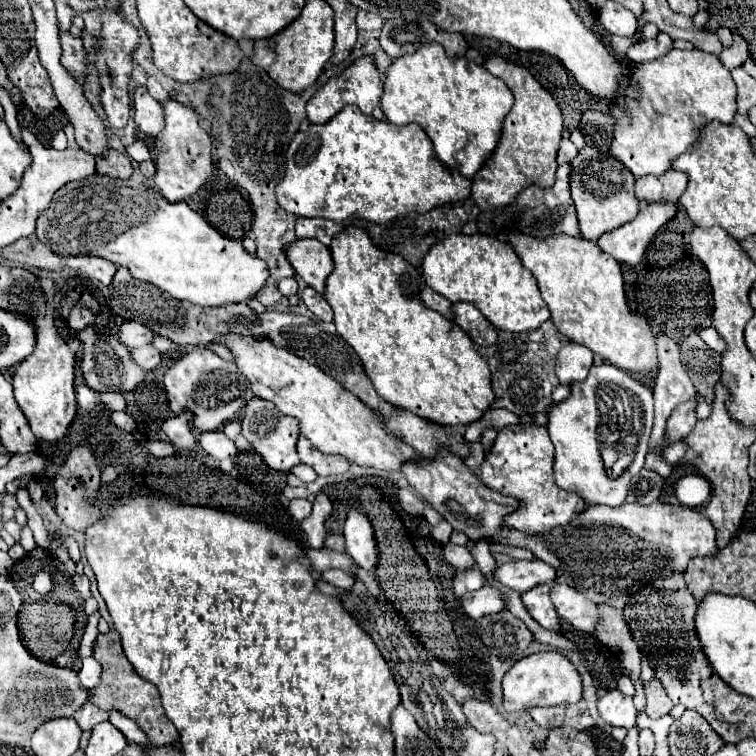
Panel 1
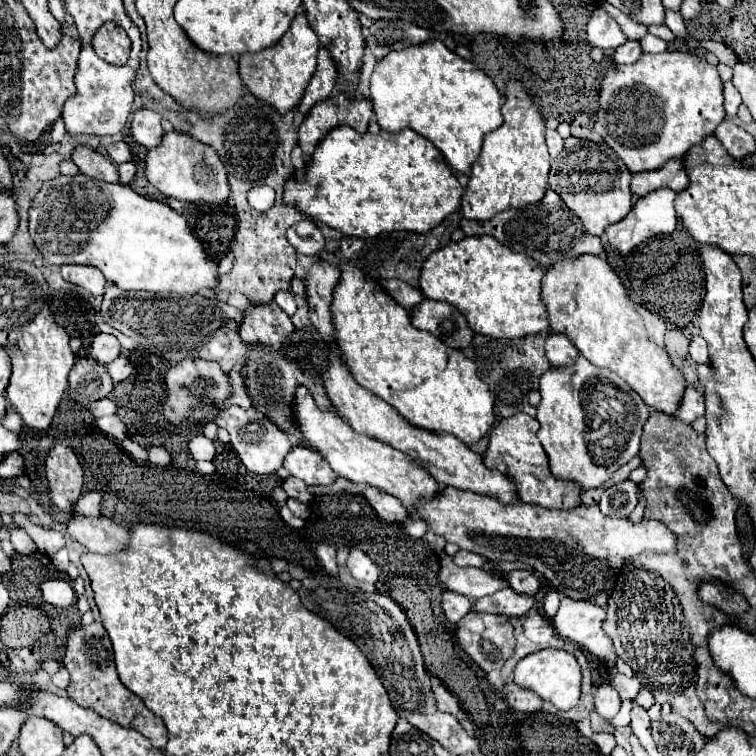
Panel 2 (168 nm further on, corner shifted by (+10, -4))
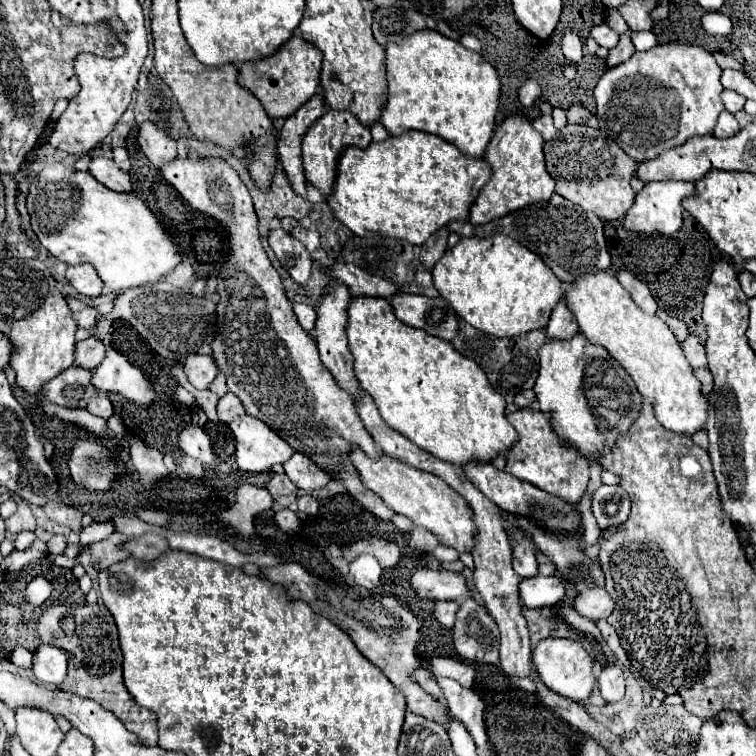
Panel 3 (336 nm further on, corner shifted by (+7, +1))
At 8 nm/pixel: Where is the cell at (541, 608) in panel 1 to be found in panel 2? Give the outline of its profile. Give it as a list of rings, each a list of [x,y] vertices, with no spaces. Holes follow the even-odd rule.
[[[517,570],[517,572],[509,572],[507,574],[509,586],[517,592],[517,594],[527,594],[527,596],[535,596],[539,590],[539,578],[535,576],[535,572],[531,570]]]

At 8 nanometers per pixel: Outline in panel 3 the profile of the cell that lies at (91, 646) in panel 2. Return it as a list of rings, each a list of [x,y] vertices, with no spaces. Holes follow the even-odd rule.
[[[96,603],[96,605],[84,605],[76,607],[74,611],[66,605],[52,605],[50,609],[44,611],[44,615],[38,621],[38,635],[42,643],[52,643],[64,651],[68,651],[68,673],[62,685],[58,687],[60,691],[76,693],[80,697],[92,699],[100,703],[104,709],[112,711],[130,733],[138,735],[140,741],[148,747],[158,745],[158,725],[156,725],[156,715],[150,709],[144,709],[132,701],[132,695],[126,691],[124,681],[122,681],[122,651],[118,643],[118,629],[114,623],[112,613]],[[66,613],[74,613],[76,619],[76,631],[74,635],[66,635],[60,629],[60,619]]]

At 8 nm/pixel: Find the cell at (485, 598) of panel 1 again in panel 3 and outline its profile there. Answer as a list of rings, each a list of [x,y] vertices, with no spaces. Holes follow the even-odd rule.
[[[536,575],[520,583],[522,605],[532,607],[532,609],[554,607],[564,599],[564,595],[566,595],[564,583],[556,575],[550,575],[550,577]]]

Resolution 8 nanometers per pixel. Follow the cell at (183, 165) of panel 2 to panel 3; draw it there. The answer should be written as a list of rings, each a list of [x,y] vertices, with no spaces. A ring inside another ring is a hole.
[[[180,159],[170,161],[160,169],[164,179],[182,195],[188,205],[212,219],[216,219],[222,229],[228,231],[228,243],[230,243],[230,259],[228,265],[220,269],[220,275],[216,277],[216,293],[220,295],[216,303],[216,335],[210,343],[212,357],[218,365],[218,369],[226,375],[228,391],[234,393],[240,403],[244,405],[246,413],[264,421],[268,427],[272,427],[294,451],[306,455],[312,463],[316,463],[322,471],[326,471],[332,479],[342,481],[346,491],[372,515],[378,519],[388,521],[394,513],[376,497],[370,489],[366,489],[356,473],[356,469],[350,465],[350,449],[352,445],[360,447],[368,455],[380,455],[380,449],[360,425],[360,417],[356,417],[356,409],[352,409],[352,397],[350,393],[344,393],[332,377],[332,373],[322,365],[316,343],[310,335],[300,335],[300,323],[296,321],[294,309],[290,299],[286,297],[284,285],[276,269],[272,267],[258,235],[258,219],[252,207],[252,197],[246,189],[246,185],[240,181],[238,173],[222,159]]]

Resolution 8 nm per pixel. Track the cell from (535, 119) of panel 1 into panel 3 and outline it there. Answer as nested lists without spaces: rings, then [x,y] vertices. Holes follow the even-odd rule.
[[[512,115],[496,127],[484,155],[492,165],[492,179],[482,187],[478,199],[472,205],[472,225],[484,225],[492,219],[500,219],[508,213],[524,209],[532,203],[548,201],[554,195],[554,179],[546,171],[542,147],[544,139],[540,137],[540,133],[532,129],[532,123],[520,115]]]

